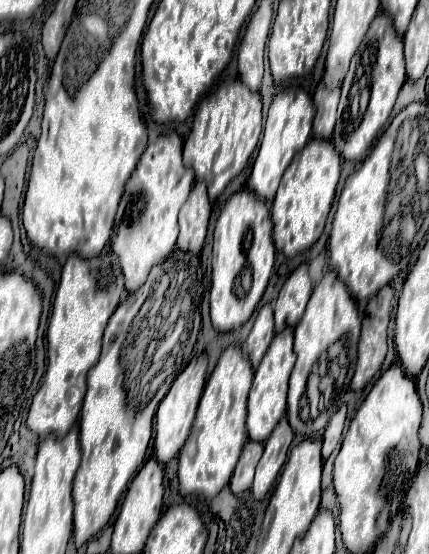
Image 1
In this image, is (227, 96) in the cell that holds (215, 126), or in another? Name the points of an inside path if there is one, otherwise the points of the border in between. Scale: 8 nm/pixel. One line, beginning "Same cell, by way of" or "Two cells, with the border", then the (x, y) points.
Same cell, by way of (216, 118)

